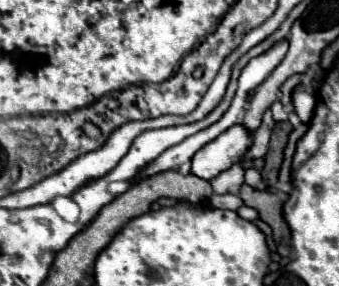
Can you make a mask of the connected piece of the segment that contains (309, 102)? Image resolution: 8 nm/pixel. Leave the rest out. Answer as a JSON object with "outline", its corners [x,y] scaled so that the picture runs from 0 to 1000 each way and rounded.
{"outline":[[[876,297],[858,325],[858,353],[864,353],[864,374],[870,374],[870,395],[882,409],[888,430],[912,430],[917,423],[917,402],[923,402],[923,381],[929,381],[929,332],[917,318],[900,311],[900,297]]]}

